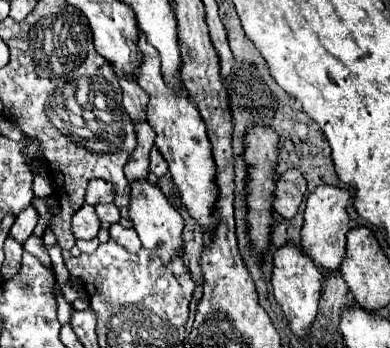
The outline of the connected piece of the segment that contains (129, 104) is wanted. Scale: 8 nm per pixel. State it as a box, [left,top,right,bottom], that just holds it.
[120,78,148,124]

